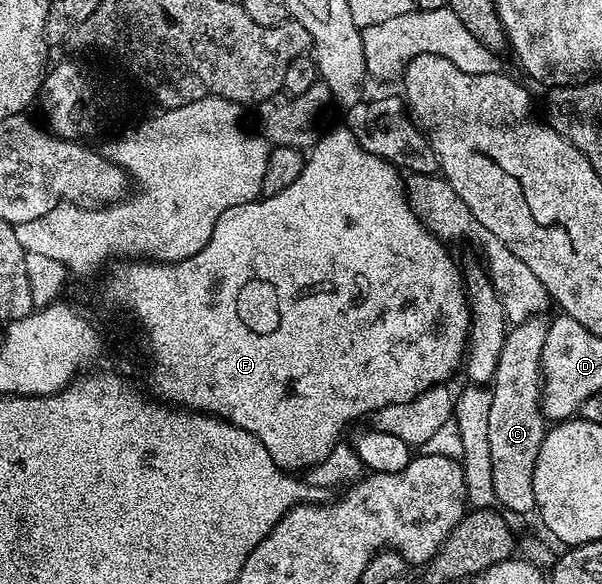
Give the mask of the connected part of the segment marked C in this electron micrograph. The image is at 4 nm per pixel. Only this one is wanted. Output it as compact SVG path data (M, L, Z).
M540 316L515 323L502 344L502 356L498 356L498 368L490 383L492 399L487 439L494 491L499 505L505 511L513 510L516 514L528 514L536 510L534 464L546 433L546 419L540 408L540 353L542 344L546 342L547 331L548 322Z

